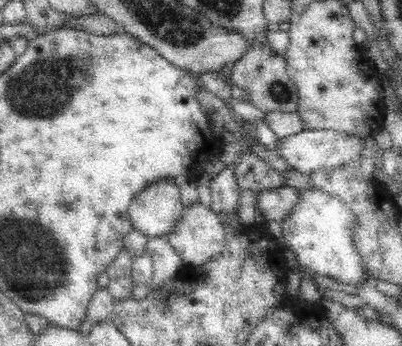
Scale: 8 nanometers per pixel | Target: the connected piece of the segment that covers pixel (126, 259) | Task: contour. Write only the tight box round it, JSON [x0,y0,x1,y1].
[104,246,134,300]

